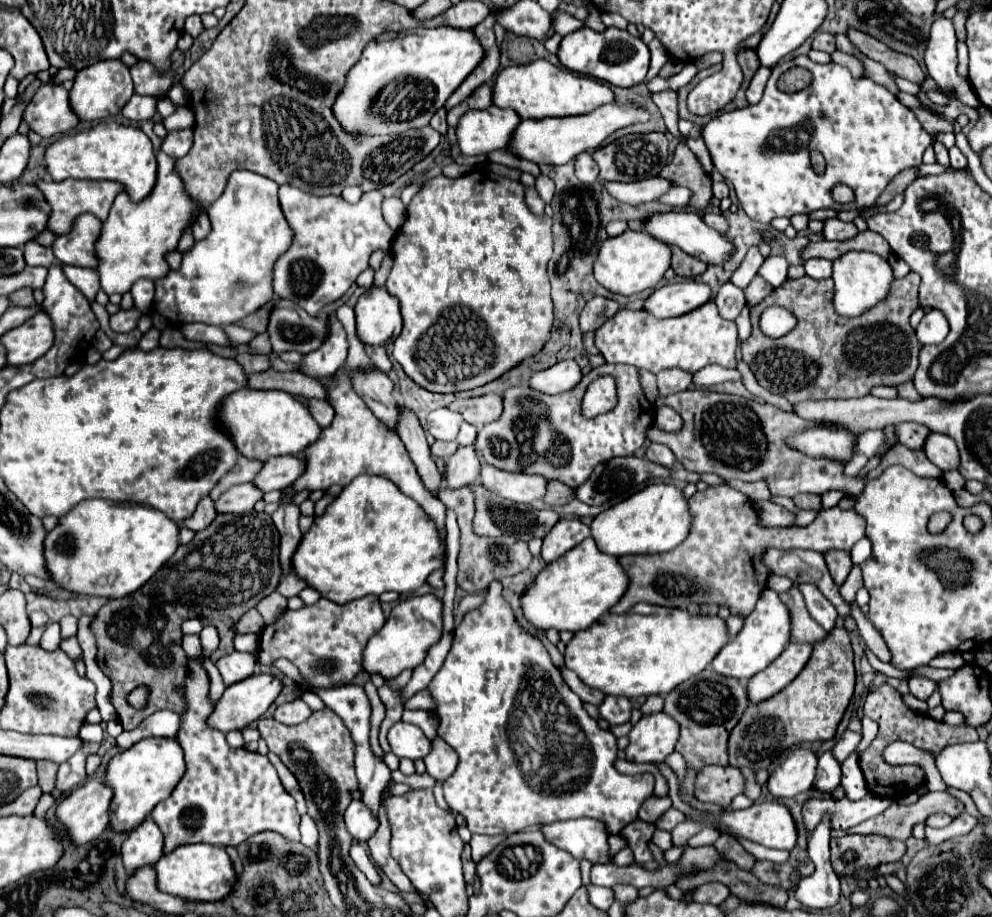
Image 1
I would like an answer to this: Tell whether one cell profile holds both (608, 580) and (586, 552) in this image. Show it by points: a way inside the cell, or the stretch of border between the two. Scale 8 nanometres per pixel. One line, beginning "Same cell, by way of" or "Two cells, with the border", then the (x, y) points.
Same cell, by way of (604, 563)

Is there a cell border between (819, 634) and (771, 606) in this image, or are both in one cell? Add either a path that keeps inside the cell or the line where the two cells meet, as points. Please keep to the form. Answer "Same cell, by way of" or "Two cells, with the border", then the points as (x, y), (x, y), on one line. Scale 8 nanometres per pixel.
Two cells, with the border (778, 593), (779, 599), (788, 607), (789, 610), (791, 620), (789, 643)

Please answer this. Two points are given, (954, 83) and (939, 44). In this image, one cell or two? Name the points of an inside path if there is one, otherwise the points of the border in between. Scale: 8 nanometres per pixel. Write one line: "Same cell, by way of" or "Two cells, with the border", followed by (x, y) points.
Same cell, by way of (952, 77)

